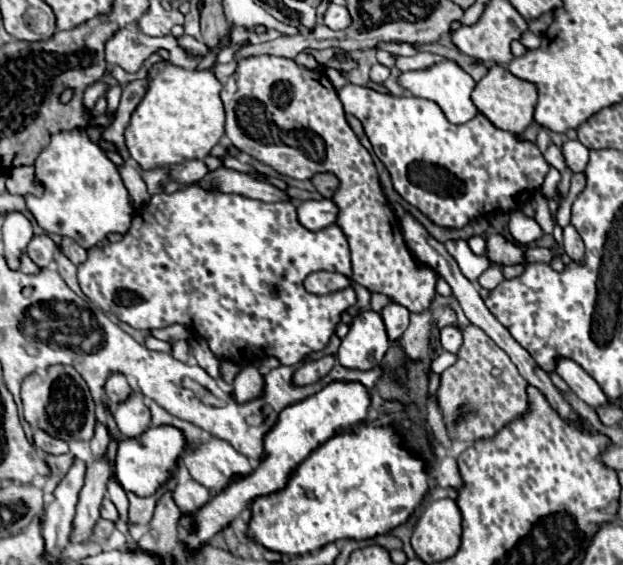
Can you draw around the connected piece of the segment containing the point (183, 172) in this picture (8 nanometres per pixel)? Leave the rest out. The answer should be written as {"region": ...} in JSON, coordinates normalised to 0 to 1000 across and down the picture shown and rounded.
{"region":[[[300,283],[297,290],[274,297],[274,315],[294,326],[313,326],[335,308],[335,297],[326,283]]]}

